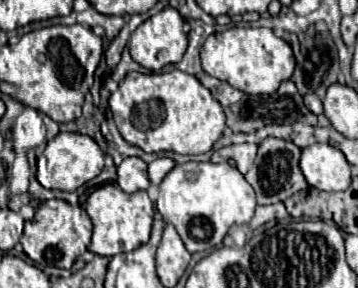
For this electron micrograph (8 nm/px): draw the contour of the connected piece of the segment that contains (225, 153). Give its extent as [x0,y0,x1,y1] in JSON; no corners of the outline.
[211,143,257,173]

